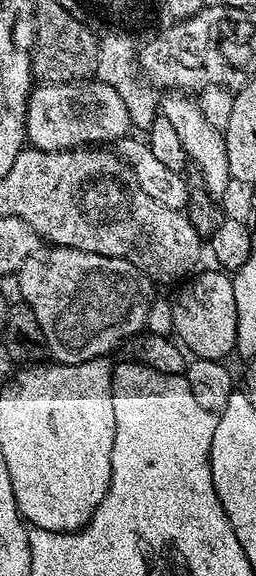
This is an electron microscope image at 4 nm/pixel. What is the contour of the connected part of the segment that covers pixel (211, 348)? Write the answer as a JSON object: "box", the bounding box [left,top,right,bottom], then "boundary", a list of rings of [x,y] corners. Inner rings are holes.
{"box":[173,269,236,361],"boundary":[[[211,269],[193,275],[181,285],[183,288],[176,298],[173,297],[173,333],[193,357],[221,361],[234,349],[236,300],[233,297],[232,278],[225,271]]]}

